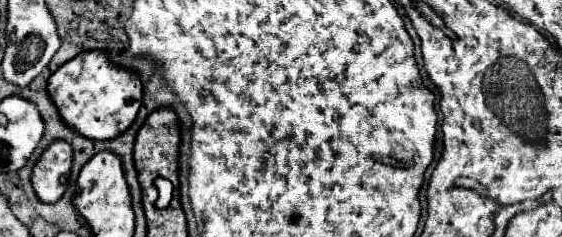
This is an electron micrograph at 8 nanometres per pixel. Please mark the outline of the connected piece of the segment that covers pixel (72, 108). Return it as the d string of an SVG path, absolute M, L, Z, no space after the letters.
M105 50L83 52L49 76L49 98L69 128L89 140L111 140L121 136L137 118L143 84L135 72L113 66Z

